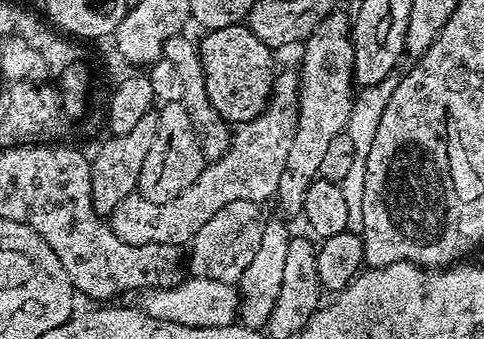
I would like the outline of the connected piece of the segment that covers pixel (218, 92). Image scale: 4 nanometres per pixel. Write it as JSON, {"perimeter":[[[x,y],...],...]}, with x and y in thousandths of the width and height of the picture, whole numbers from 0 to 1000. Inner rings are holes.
{"perimeter":[[[508,74],[459,80],[446,91],[430,88],[409,130],[424,263],[440,322],[467,351],[471,366],[512,363],[539,336],[562,277],[564,206],[560,209],[562,142],[543,130]]]}

